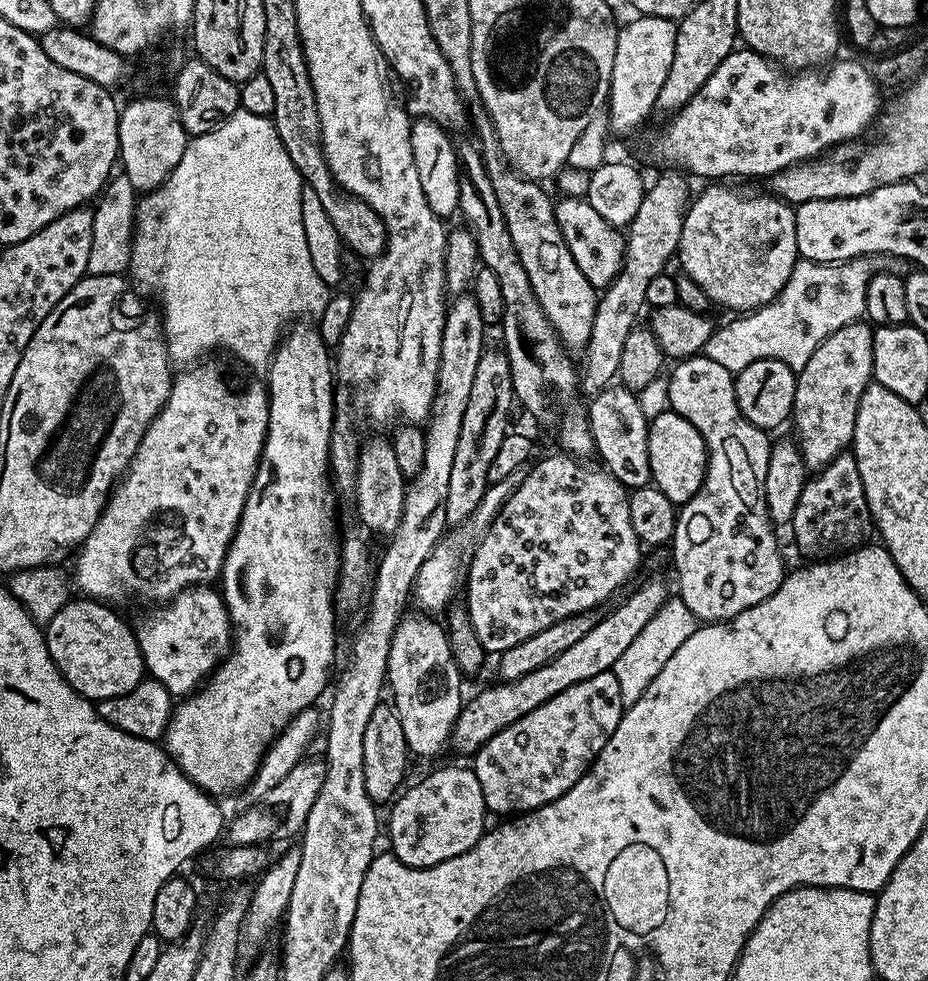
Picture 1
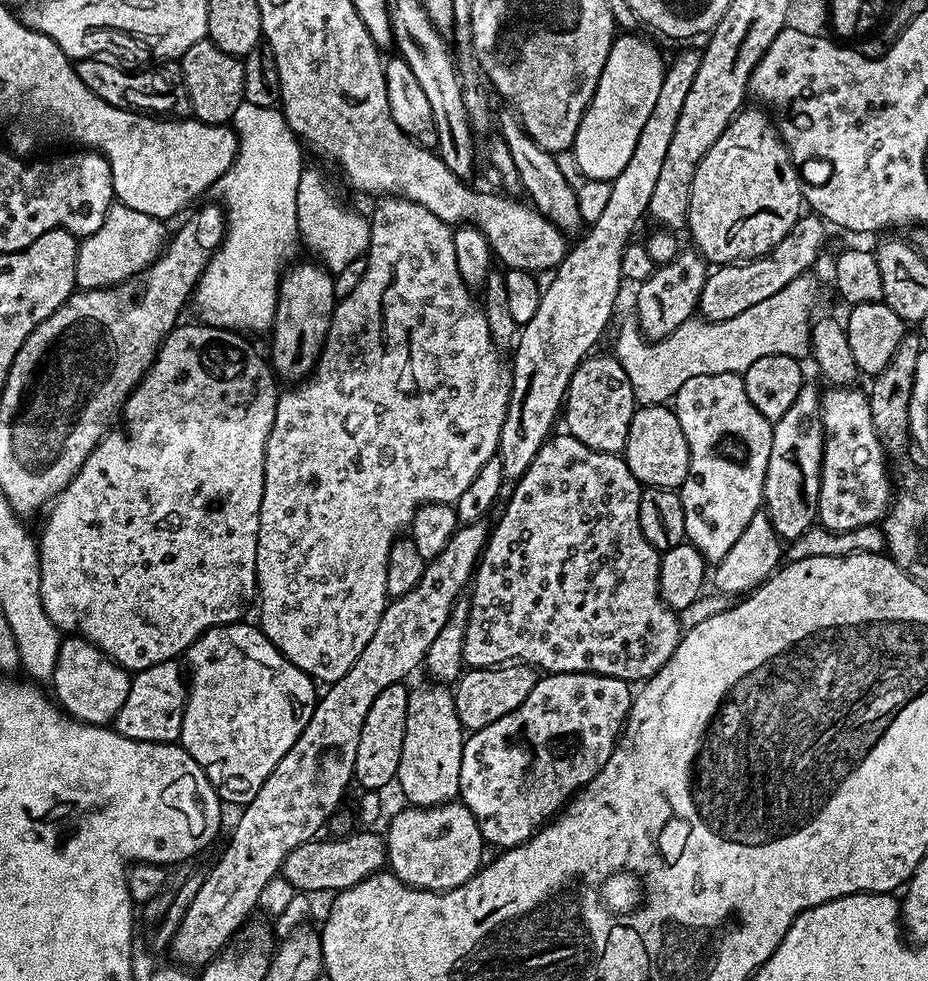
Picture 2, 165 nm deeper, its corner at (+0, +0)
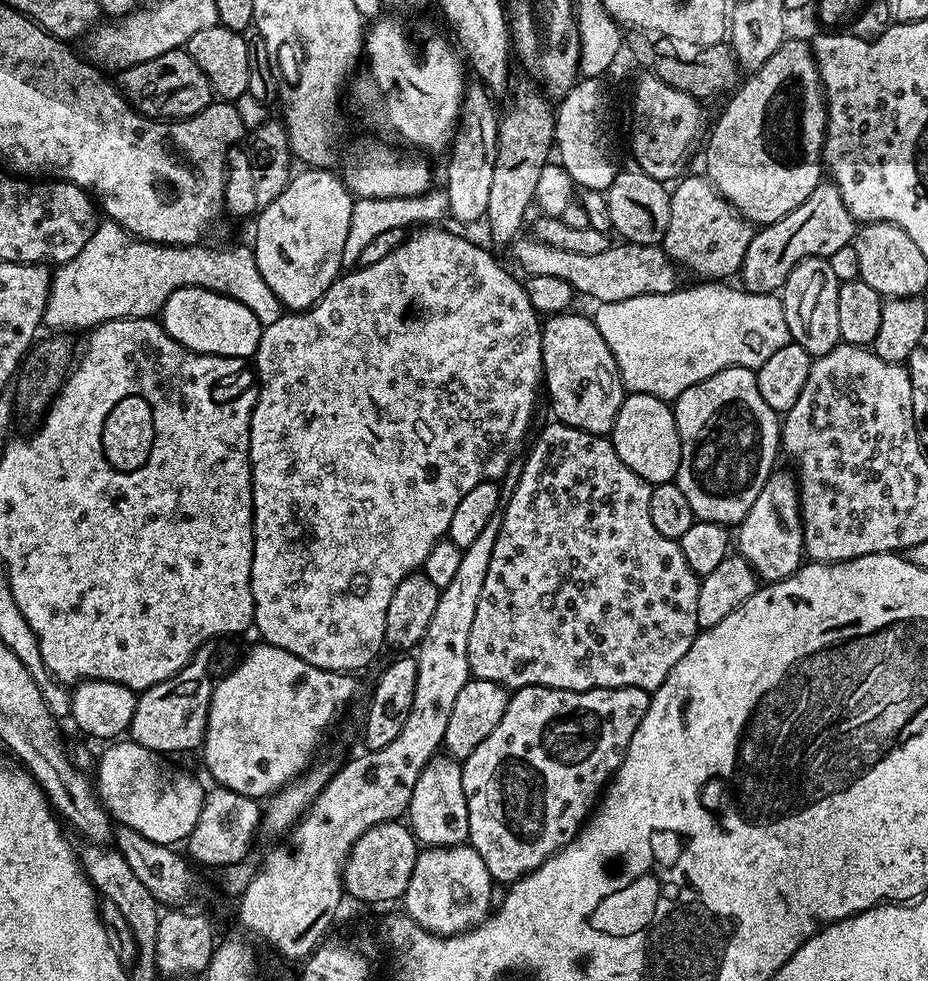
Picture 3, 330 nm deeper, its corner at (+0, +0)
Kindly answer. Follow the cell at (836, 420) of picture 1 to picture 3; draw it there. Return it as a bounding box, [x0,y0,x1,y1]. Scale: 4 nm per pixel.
[734,471,804,584]

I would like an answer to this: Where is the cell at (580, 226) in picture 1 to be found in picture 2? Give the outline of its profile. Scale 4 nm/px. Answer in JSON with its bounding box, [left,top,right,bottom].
[498,110,582,234]

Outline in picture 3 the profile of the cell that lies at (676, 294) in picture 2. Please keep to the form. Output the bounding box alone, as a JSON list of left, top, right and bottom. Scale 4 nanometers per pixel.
[662,175,754,282]

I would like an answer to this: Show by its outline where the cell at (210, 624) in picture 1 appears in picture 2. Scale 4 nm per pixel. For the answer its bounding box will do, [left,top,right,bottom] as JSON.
[178,623,318,805]

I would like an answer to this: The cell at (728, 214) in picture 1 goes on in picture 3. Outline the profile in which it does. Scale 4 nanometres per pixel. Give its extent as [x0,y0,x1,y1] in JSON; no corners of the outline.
[704,39,826,226]

